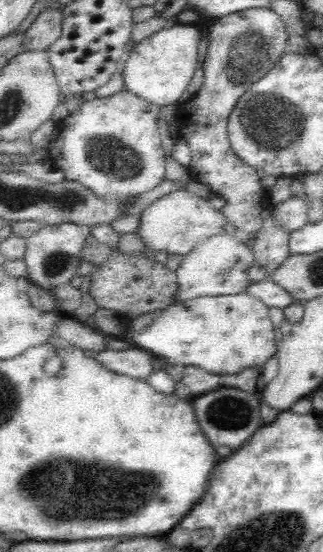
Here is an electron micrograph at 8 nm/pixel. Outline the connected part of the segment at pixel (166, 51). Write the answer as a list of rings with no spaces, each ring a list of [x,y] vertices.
[[[176,22],[170,28],[165,26],[165,28],[143,38],[137,45],[134,45],[123,70],[121,70],[120,75],[122,76],[124,90],[158,107],[180,104],[181,97],[196,70],[197,43],[200,38],[199,28],[179,22]]]

